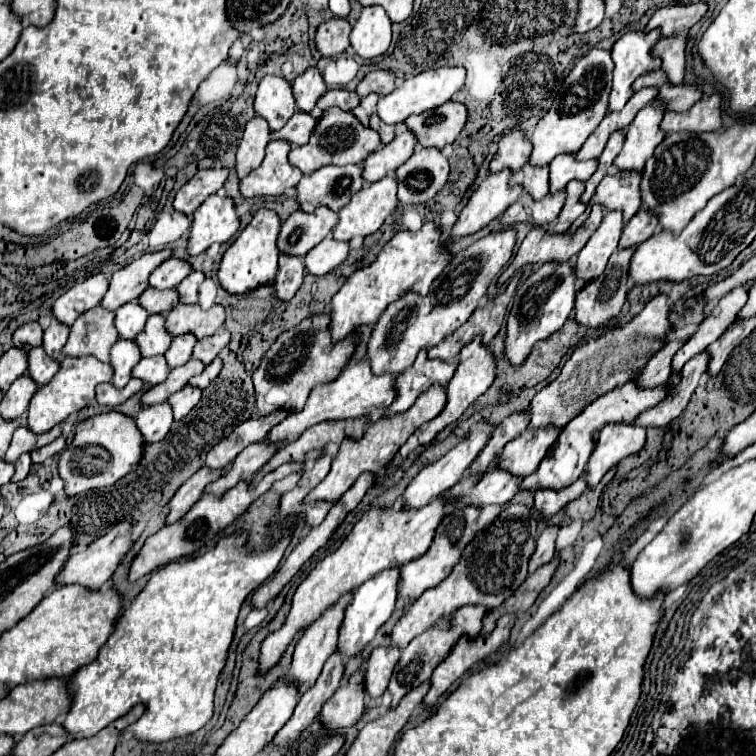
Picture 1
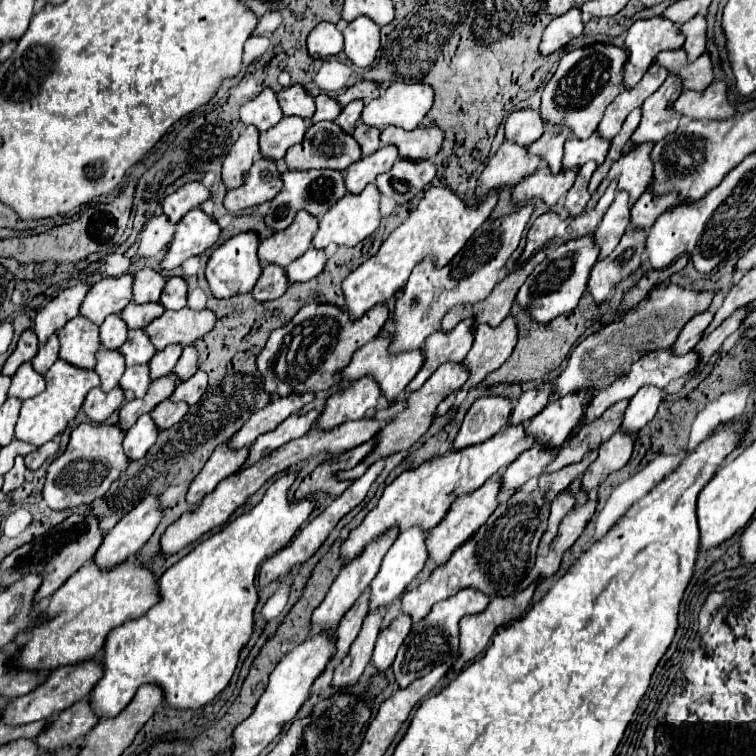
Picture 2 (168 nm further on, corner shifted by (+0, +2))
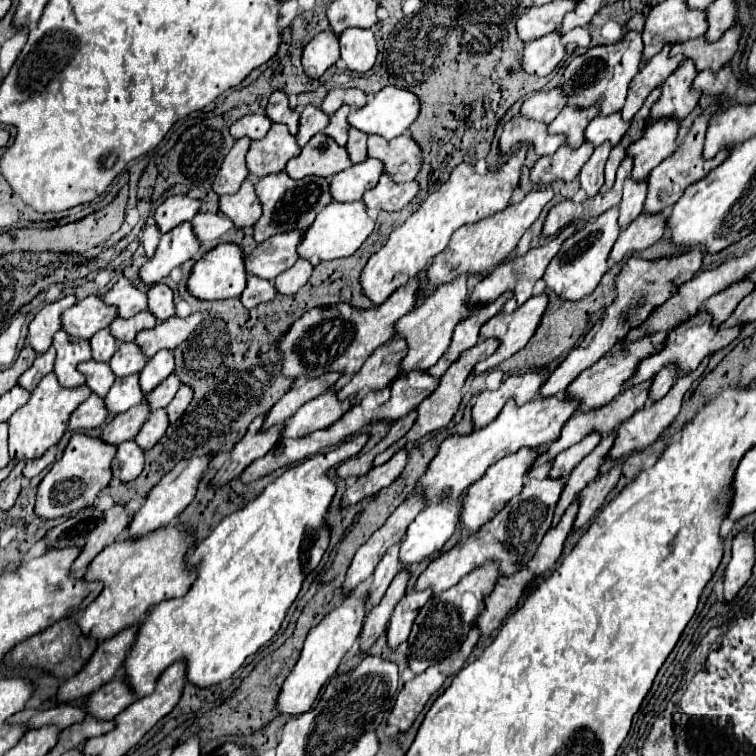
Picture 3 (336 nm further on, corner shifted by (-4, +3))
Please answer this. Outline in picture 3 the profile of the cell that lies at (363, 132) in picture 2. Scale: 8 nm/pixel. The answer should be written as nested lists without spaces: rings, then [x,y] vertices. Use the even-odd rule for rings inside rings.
[[[350,129],[346,151],[348,151],[352,163],[360,163],[366,159],[366,139],[368,139],[366,133],[362,133],[358,129]]]

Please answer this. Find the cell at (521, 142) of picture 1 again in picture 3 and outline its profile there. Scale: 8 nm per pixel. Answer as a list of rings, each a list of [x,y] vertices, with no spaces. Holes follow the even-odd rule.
[[[554,87],[554,89],[538,91],[534,93],[534,97],[528,97],[520,113],[526,115],[528,119],[552,123],[564,107],[566,107],[566,99],[562,99],[562,93],[558,91],[558,87]]]

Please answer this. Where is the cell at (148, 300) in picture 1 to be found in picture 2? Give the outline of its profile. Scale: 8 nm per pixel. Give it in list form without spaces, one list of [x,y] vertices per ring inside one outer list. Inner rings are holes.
[[[130,302],[122,310],[122,318],[128,324],[128,328],[146,328],[152,320],[164,314],[164,308],[160,302],[150,302],[150,304],[134,304]]]

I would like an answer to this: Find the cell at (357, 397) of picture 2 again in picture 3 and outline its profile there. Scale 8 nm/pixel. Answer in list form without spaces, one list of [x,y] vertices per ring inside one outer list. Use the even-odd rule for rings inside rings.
[[[390,339],[378,347],[378,351],[366,359],[362,369],[354,373],[354,379],[338,391],[338,399],[344,401],[350,395],[362,395],[362,391],[382,389],[392,383],[392,379],[398,377],[398,363],[402,363],[402,355],[406,355],[404,339]]]

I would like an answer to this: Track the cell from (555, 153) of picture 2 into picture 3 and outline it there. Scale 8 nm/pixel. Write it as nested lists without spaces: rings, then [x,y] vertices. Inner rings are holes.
[[[564,107],[562,113],[550,123],[550,133],[566,133],[566,145],[580,147],[584,143],[584,129],[590,119],[594,119],[598,111],[594,107],[574,111],[574,107]]]

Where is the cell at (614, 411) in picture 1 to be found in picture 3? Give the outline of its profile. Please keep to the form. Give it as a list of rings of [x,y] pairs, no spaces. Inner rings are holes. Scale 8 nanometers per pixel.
[[[700,311],[700,315],[694,315],[694,317],[690,319],[690,323],[682,323],[682,325],[678,325],[676,329],[670,331],[664,349],[662,349],[660,353],[652,355],[652,357],[644,359],[644,361],[638,365],[634,377],[624,385],[624,389],[632,387],[632,385],[638,385],[638,383],[642,383],[642,381],[648,381],[650,377],[654,377],[654,375],[660,371],[662,365],[668,365],[668,363],[676,363],[676,365],[680,367],[680,373],[686,375],[686,373],[694,371],[706,355],[710,355],[710,353],[714,353],[714,351],[726,347],[728,343],[732,343],[732,341],[740,335],[740,331],[742,331],[742,325],[728,327],[728,329],[714,327],[714,323],[710,323],[710,315],[706,315],[706,311]]]

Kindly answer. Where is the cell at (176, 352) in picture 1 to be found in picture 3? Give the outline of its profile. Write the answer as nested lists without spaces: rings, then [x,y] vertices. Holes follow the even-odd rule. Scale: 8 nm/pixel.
[[[158,351],[142,369],[140,375],[140,387],[142,393],[148,395],[152,389],[156,389],[168,375],[174,371],[174,355],[172,351]]]

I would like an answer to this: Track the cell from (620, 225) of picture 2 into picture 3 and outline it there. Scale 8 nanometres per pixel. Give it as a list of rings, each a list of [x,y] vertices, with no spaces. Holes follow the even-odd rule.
[[[630,177],[624,181],[624,195],[622,195],[620,219],[618,219],[622,229],[626,229],[626,225],[642,213],[644,199],[646,199],[646,189],[648,189],[646,179],[642,183],[634,183],[634,179],[630,179]]]

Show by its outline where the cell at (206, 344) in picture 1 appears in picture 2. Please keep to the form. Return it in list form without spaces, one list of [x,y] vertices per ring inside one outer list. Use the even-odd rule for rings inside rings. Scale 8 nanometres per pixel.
[[[184,346],[184,352],[174,368],[174,372],[182,378],[188,380],[190,376],[194,376],[198,370],[198,348],[196,346]]]

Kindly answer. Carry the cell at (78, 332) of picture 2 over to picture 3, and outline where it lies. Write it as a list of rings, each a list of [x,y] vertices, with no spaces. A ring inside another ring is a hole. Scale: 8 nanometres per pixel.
[[[60,329],[54,335],[52,347],[56,349],[56,363],[54,363],[54,375],[62,387],[74,389],[84,385],[84,375],[76,371],[78,363],[90,359],[90,343],[88,341],[70,341],[68,335]]]

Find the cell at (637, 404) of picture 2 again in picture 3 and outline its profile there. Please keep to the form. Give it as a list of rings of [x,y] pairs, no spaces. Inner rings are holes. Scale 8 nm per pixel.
[[[662,367],[662,371],[658,371],[658,375],[654,377],[654,383],[650,389],[650,399],[652,401],[662,399],[674,385],[676,377],[678,377],[678,371],[674,371],[674,367]]]

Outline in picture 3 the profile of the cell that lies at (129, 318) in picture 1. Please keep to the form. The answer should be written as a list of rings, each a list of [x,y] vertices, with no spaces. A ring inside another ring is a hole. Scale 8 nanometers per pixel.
[[[102,329],[90,339],[90,347],[94,361],[110,361],[110,357],[116,351],[116,341],[108,329]]]

